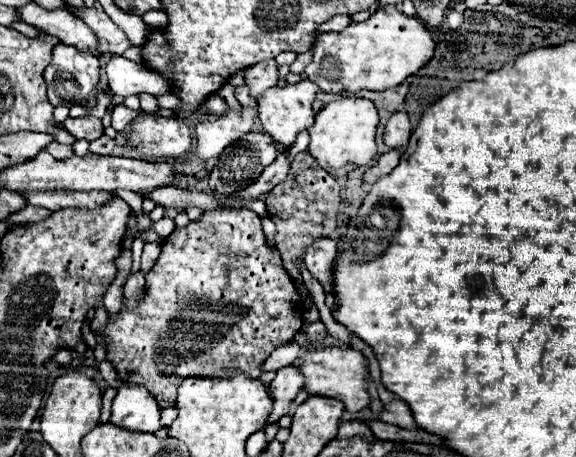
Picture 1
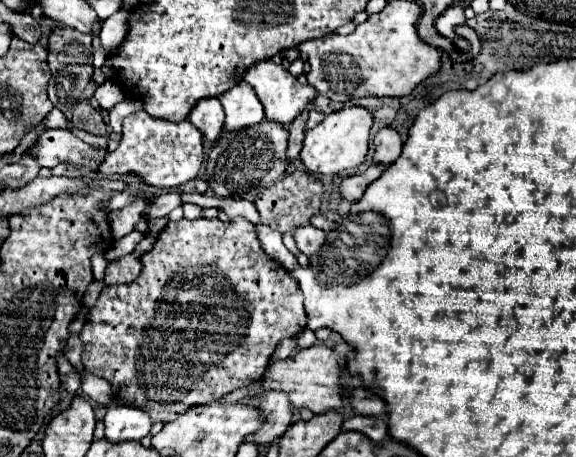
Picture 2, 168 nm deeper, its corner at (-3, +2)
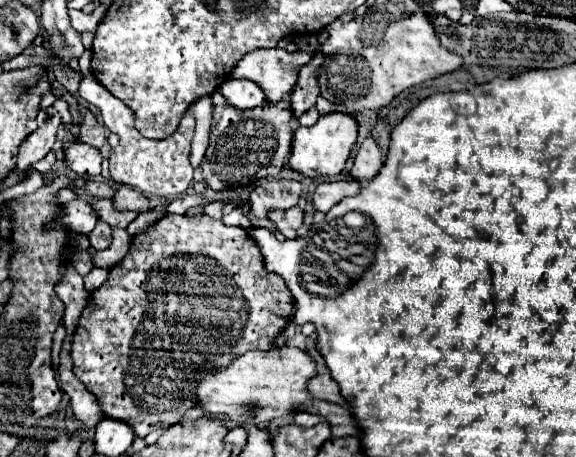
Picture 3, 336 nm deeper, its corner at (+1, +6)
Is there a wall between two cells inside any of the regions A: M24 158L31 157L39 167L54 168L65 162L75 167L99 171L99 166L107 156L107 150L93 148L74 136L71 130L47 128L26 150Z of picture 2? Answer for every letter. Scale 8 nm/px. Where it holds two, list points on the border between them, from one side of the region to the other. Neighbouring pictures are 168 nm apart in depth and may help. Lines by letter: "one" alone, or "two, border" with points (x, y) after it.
A: one

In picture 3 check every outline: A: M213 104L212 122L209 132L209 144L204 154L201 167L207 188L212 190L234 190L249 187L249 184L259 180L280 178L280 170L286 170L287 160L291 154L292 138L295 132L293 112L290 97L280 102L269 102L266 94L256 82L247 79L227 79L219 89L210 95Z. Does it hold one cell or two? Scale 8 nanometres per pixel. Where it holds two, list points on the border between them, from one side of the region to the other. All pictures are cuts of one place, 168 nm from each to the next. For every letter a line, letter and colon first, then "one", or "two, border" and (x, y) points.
A: two, border (219, 89), (220, 93), (238, 109), (247, 109), (258, 105), (264, 100), (266, 101)

